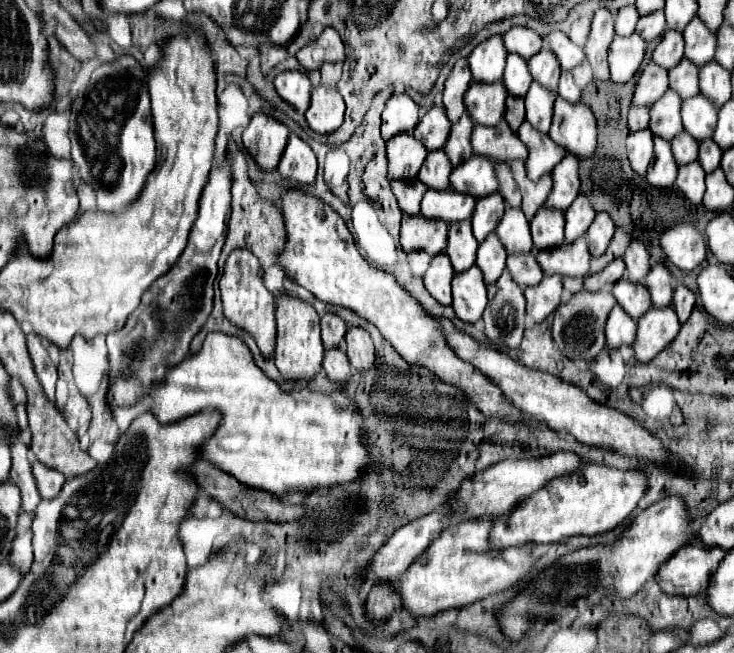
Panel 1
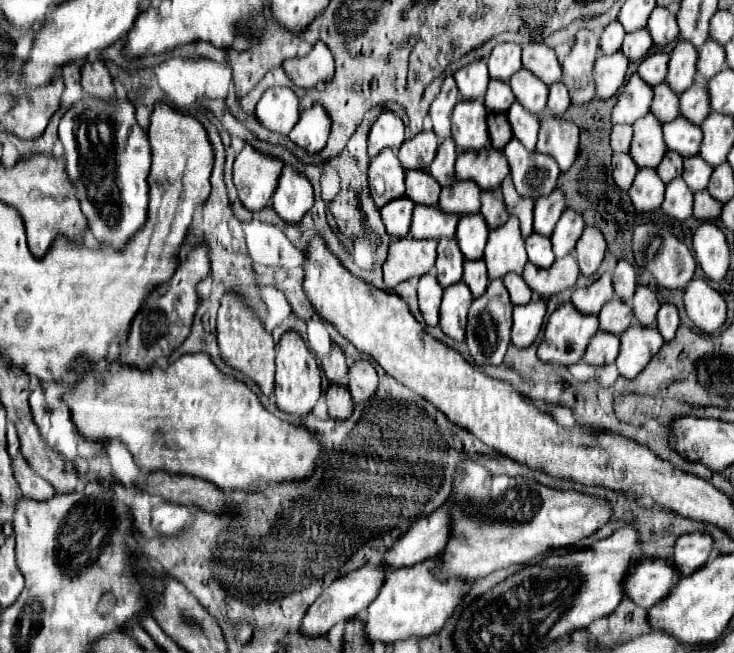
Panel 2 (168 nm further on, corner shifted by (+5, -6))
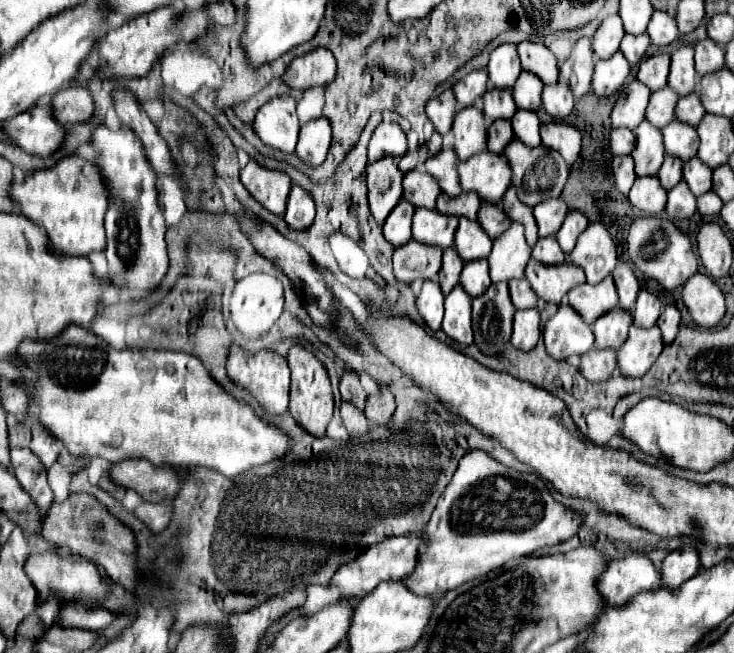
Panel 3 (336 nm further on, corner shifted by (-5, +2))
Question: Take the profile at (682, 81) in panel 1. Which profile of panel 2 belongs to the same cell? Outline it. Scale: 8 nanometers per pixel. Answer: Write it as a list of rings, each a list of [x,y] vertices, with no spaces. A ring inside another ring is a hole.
[[[665,82],[659,84],[657,88],[653,88],[651,114],[655,114],[655,118],[663,124],[675,120],[679,116],[677,100],[679,100],[679,96],[673,96],[673,92],[669,92],[669,86]]]

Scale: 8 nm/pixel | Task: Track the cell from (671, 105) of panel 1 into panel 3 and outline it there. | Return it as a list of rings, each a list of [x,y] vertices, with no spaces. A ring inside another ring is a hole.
[[[643,120],[635,130],[633,130],[637,144],[631,152],[635,160],[635,172],[637,176],[653,176],[659,172],[663,164],[663,134],[659,128],[655,128],[651,122]]]

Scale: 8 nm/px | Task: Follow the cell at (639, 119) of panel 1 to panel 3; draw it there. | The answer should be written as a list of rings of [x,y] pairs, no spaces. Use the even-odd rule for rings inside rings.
[[[615,128],[611,130],[611,152],[613,154],[631,154],[635,146],[635,136],[627,128]]]

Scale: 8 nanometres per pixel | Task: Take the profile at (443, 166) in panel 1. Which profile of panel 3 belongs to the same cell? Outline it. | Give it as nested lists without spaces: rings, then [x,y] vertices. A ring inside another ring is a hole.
[[[411,170],[403,178],[403,198],[409,200],[417,208],[435,208],[435,200],[439,196],[439,184],[427,172]]]

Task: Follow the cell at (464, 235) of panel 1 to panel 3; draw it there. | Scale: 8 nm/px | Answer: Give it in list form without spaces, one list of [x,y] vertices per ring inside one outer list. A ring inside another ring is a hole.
[[[455,248],[443,250],[443,266],[439,272],[439,284],[443,294],[449,294],[451,288],[459,282],[459,272],[463,270],[463,260],[459,260],[459,254],[455,254]]]

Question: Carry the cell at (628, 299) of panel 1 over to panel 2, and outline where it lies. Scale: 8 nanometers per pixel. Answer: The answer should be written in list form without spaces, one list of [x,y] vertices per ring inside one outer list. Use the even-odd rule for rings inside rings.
[[[613,298],[605,308],[599,312],[599,330],[619,336],[625,332],[633,322],[633,312],[629,312],[629,304],[621,304]]]

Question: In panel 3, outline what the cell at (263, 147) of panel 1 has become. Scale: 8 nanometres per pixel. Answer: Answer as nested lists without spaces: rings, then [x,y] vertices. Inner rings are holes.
[[[249,160],[249,164],[241,170],[241,182],[259,204],[263,204],[269,212],[283,216],[291,190],[291,178],[285,172],[275,172],[259,166],[255,160]]]

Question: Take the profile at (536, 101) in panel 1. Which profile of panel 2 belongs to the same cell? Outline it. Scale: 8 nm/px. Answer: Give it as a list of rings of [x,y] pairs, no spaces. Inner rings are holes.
[[[513,104],[507,112],[507,120],[511,124],[513,136],[527,148],[527,150],[535,150],[537,144],[537,132],[539,132],[539,120],[537,116],[529,116],[529,112],[525,112],[521,108],[521,104]]]

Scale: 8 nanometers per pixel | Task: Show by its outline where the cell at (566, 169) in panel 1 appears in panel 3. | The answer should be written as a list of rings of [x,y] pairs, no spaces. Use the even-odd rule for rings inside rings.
[[[545,200],[543,204],[537,204],[533,208],[533,216],[539,226],[539,236],[555,236],[561,228],[569,208],[563,204],[563,200]]]

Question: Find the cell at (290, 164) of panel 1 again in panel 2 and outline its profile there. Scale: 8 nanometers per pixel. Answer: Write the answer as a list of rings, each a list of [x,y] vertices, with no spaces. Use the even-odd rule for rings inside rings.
[[[285,166],[281,174],[281,184],[273,194],[273,210],[281,216],[281,220],[297,224],[311,210],[311,206],[313,186],[303,174],[293,170],[291,166]]]

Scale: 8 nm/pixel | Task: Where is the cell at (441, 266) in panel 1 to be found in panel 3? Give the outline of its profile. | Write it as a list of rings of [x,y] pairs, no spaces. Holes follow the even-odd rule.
[[[427,280],[423,284],[421,294],[417,296],[417,310],[423,316],[423,320],[427,322],[427,326],[433,330],[441,328],[443,300],[445,300],[445,296],[439,288],[439,282],[431,282],[431,280]]]

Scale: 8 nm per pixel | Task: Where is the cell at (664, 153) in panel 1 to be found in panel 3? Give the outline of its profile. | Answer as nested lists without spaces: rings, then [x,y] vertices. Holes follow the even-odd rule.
[[[641,176],[633,184],[629,200],[635,208],[643,210],[647,216],[659,216],[665,210],[667,190],[661,188],[657,176]]]

